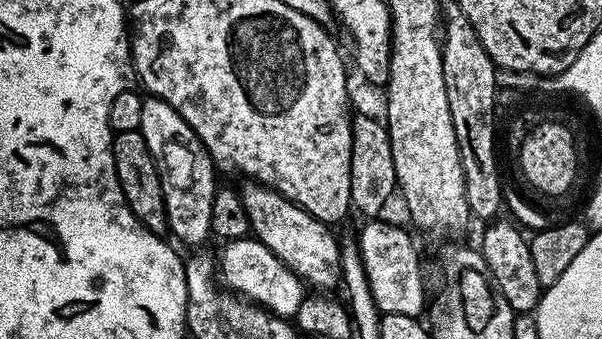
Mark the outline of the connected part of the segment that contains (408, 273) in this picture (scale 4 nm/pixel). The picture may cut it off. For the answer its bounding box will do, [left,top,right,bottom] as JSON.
[358,221,424,319]

